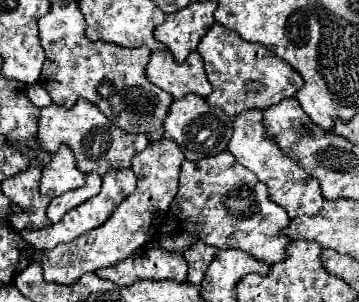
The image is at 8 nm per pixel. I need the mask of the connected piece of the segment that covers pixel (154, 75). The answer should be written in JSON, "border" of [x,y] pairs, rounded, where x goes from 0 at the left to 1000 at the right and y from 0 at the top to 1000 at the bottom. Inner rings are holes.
{"border":[[[429,166],[407,252],[423,278],[462,298],[490,331],[518,311],[552,311],[563,325],[591,311],[591,285],[574,258],[568,205],[552,172],[535,172],[513,205],[490,205],[474,166]]]}

